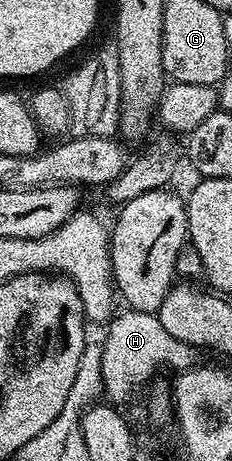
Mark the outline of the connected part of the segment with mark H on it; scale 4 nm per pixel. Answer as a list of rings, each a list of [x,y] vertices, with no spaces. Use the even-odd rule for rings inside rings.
[[[125,308],[111,322],[101,351],[101,373],[103,374],[104,399],[112,405],[120,405],[131,392],[139,387],[147,378],[147,370],[153,370],[165,363],[175,368],[177,372],[190,370],[199,358],[191,358],[196,347],[183,343],[166,344],[161,346],[163,333],[160,328],[158,315],[141,312],[139,309]]]

